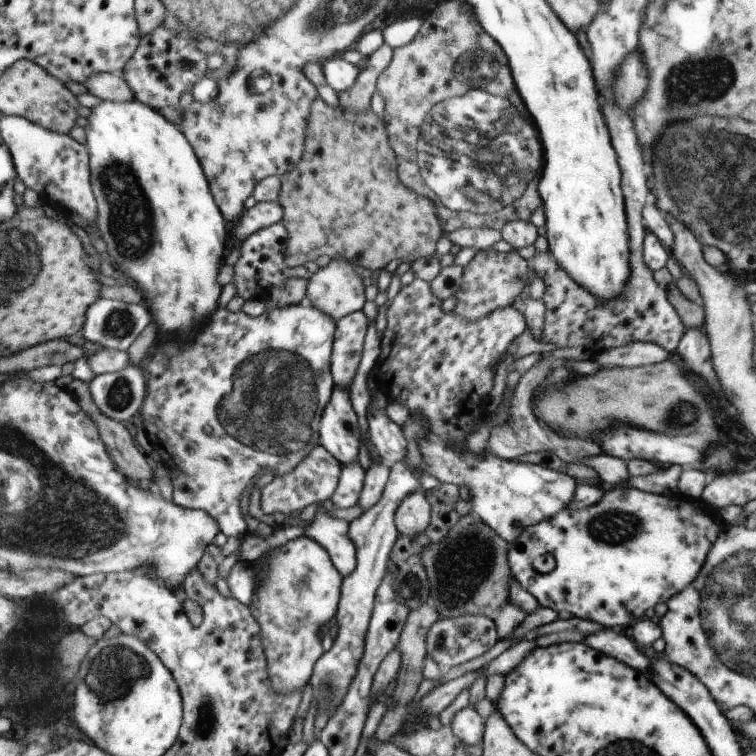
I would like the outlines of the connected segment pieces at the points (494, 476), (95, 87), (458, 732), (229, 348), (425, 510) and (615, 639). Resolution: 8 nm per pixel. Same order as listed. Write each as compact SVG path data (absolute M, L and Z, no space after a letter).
M413 278L407 285L401 286L385 312L386 324L380 336L380 352L374 369L377 369L379 375L388 374L387 380L383 378L377 387L391 402L396 401L405 406L409 415L420 413L427 421L427 433L424 437L415 439L417 450L421 454L422 474L434 477L441 483L466 486L470 513L480 517L506 542L511 542L519 538L524 528L532 527L541 520L551 519L556 512L567 508L576 492L575 482L567 474L555 472L543 465L523 463L519 459L501 460L487 450L478 456L469 450L465 438L473 433L471 428L475 420L471 416L475 414L475 402L491 390L491 366L497 358L503 356L503 352L511 344L511 338L517 338L517 334L525 330L525 318L510 305L491 311L479 320L465 320L455 312L443 314L439 310L439 299L432 292L429 281Z
M123 71L90 76L84 85L87 86L90 94L103 101L131 102L133 100L134 93L124 80Z
M465 706L457 710L449 720L451 732L463 744L475 746L482 742L484 718L473 707Z
M303 298L299 304L291 304L285 308L273 308L261 312L261 316L247 316L241 310L229 312L226 307L217 308L205 324L201 324L201 330L194 331L191 340L179 342L165 342L159 344L153 352L149 352L141 364L145 373L145 396L143 404L139 408L142 417L143 430L151 444L153 451L160 456L160 462L169 470L171 478L172 499L176 505L189 509L199 509L207 512L219 525L220 531L229 538L235 536L244 537L251 531L249 522L240 518L238 502L243 488L250 483L254 474L260 478L283 476L291 472L300 460L311 454L312 448L321 447L320 424L324 416L324 408L329 403L332 391L335 390L335 381L331 373L332 342L335 338L335 322L331 317L321 312Z
M411 492L401 500L396 508L395 525L399 535L415 536L429 526L431 518L430 506L423 492Z
M604 628L583 638L583 644L589 645L589 648L596 649L597 653L608 654L629 664L629 668L637 668L637 672L643 672L645 676L649 673L649 660L636 649L635 642L626 632L619 632L614 629Z

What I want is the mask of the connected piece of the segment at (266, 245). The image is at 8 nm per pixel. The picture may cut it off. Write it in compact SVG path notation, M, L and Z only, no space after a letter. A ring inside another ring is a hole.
M280 222L261 228L239 242L239 257L233 264L233 286L237 296L245 300L262 300L268 297L273 287L279 288L289 279L303 278L306 281L317 272L318 266L313 263L301 264L289 268L285 262L285 227Z

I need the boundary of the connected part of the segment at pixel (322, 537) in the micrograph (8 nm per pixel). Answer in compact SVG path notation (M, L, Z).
M318 509L315 512L315 515L310 518L311 522L303 528L303 536L306 536L309 540L317 541L327 549L332 563L336 566L337 572L344 578L347 574L351 574L353 568L355 568L355 549L348 536L348 522L343 522L343 520L329 516L327 511Z

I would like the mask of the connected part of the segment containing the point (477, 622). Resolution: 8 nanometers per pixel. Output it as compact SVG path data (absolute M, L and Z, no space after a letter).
M463 615L455 618L442 617L429 626L429 630L425 634L425 650L426 655L435 664L455 666L456 664L463 664L471 658L481 656L497 641L495 625L489 617L483 615Z

